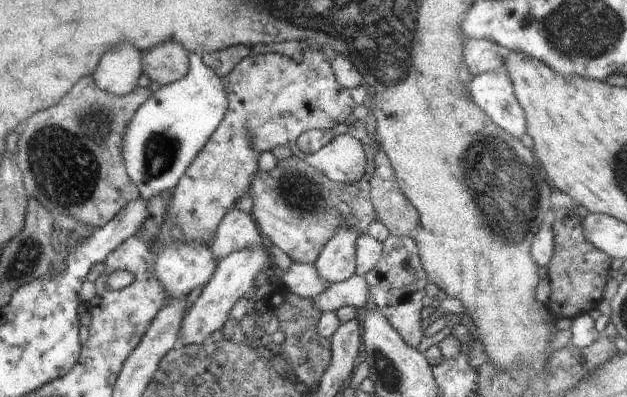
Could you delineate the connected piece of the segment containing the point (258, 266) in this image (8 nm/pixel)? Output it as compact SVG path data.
M256 247L256 249L232 252L219 260L217 260L216 269L210 281L184 314L176 343L178 347L200 345L200 343L210 340L215 331L223 329L234 303L238 299L246 297L246 291L255 285L254 278L259 271L267 270L272 257L266 248Z

